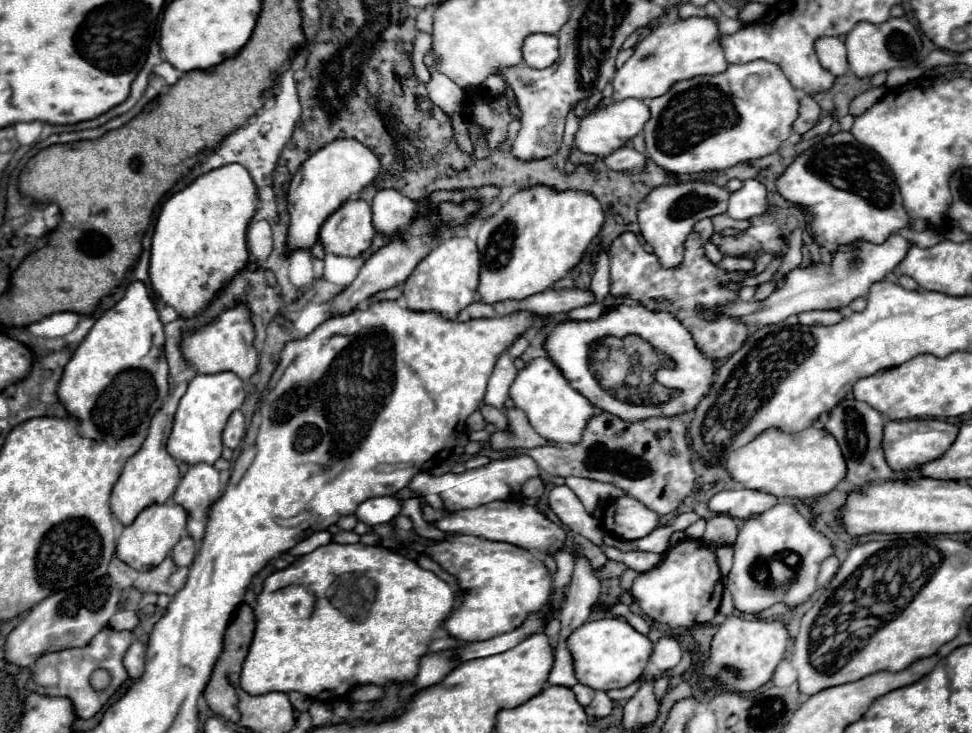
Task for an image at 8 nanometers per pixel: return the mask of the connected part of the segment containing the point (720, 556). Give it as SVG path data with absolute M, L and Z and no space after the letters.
M729 544L721 546L718 548L716 555L721 573L725 576L730 572L733 564L733 546Z

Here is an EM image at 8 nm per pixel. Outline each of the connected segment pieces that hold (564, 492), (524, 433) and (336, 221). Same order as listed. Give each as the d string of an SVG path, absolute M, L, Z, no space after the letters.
M555 486L549 492L549 506L559 516L563 524L567 524L573 532L589 538L593 544L603 546L603 528L599 520L593 520L581 500L575 496L575 492L567 486Z
M505 408L507 416L507 430L495 430L491 434L491 448L501 450L501 448L537 448L543 444L549 444L545 438L541 438L529 424L527 416L519 408Z
M353 198L337 208L321 226L319 240L325 252L355 258L371 246L375 228L371 222L371 204Z

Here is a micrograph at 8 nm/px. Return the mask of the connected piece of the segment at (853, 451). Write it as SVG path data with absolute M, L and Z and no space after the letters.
M845 398L843 402L839 402L831 414L829 420L825 424L825 430L831 432L831 436L835 436L845 464L847 464L847 474L843 478L843 482L851 484L851 486L863 486L867 482L883 482L883 480L907 480L907 478L921 478L921 470L909 470L907 474L895 474L889 464L885 462L883 456L883 448L881 448L881 438L883 438L883 416L871 408L865 402L859 402L855 398Z

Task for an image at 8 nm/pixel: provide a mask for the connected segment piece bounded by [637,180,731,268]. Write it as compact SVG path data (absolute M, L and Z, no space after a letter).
M693 180L693 182L677 182L677 184L665 184L665 186L653 188L643 198L641 208L637 210L641 234L653 246L653 252L659 256L659 260L665 268L673 268L673 266L681 264L683 242L689 236L689 232L693 230L693 226L703 218L711 218L715 214L727 212L729 196L731 196L731 192L725 186Z

